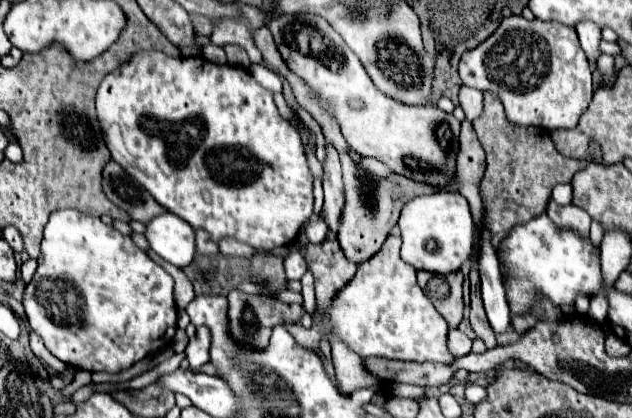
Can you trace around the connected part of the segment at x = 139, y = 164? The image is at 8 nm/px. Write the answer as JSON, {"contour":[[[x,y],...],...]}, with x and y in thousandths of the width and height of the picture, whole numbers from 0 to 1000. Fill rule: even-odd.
{"contour":[[[218,127],[212,146],[199,146],[193,165],[180,165],[180,175],[171,175],[161,189],[152,222],[152,270],[155,270],[155,294],[161,299],[161,328],[171,347],[177,380],[190,390],[193,404],[199,404],[199,414],[206,414],[225,447],[231,447],[231,457],[259,500],[278,510],[285,524],[304,538],[307,553],[323,548],[339,581],[348,581],[354,567],[367,567],[402,596],[427,600],[434,591],[462,581],[472,567],[475,538],[497,510],[494,414],[487,404],[487,385],[478,361],[475,323],[465,313],[465,304],[456,289],[443,280],[440,256],[434,246],[434,218],[408,203],[399,175],[386,160],[345,156],[345,151],[328,146],[323,136],[263,136],[259,127]]]}

